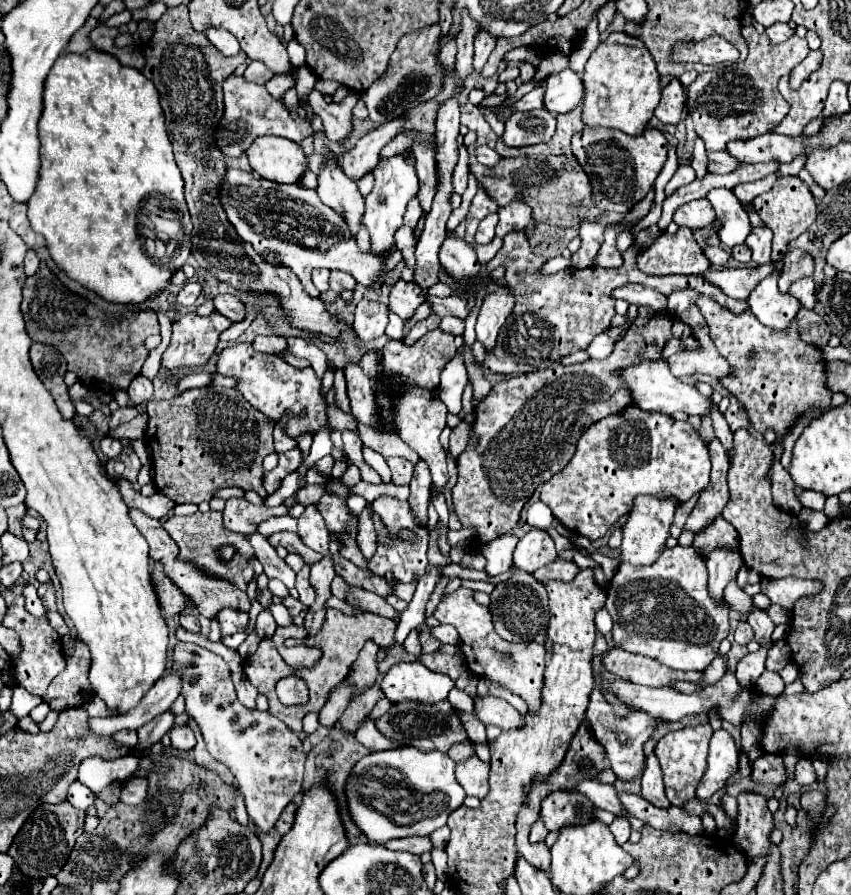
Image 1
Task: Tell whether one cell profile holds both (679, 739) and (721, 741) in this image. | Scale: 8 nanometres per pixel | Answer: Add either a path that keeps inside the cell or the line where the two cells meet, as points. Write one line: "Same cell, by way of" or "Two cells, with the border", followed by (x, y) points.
Two cells, with the border (695, 797), (698, 784), (706, 773), (706, 758), (713, 732)

